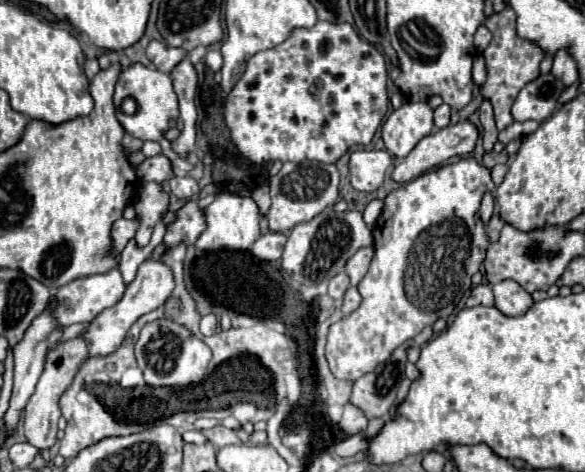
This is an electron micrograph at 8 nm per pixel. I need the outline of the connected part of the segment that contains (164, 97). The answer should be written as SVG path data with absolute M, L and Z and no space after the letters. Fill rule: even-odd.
M131 64L119 76L117 86L115 86L115 108L117 108L117 120L121 122L125 132L131 134L133 138L143 140L143 142L145 140L159 142L165 136L165 132L177 124L177 116L179 116L177 96L173 92L171 76L163 74L159 70L151 70L147 66L141 66L141 64ZM127 96L131 96L137 102L137 112L133 116L127 116L121 112L121 102Z

